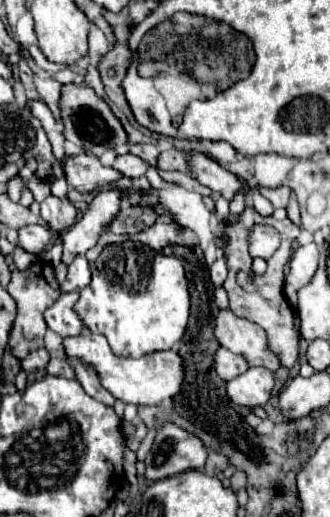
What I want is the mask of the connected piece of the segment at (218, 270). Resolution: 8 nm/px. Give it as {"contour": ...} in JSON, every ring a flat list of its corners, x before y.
{"contour":[[216,259,214,261,214,265,210,267,210,279,212,279,212,283,218,287,218,285,222,285,224,283,224,279,226,279,226,275,228,275,228,269,226,269,226,261,224,259]]}

